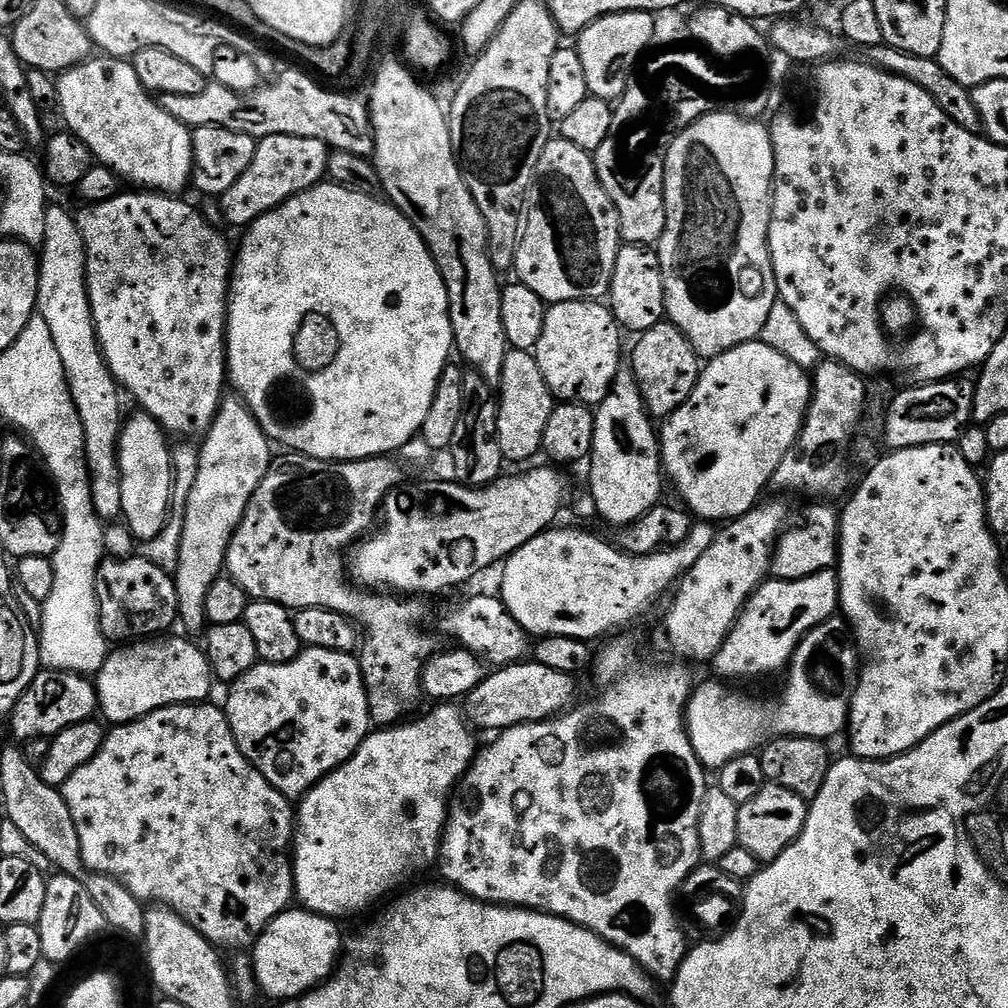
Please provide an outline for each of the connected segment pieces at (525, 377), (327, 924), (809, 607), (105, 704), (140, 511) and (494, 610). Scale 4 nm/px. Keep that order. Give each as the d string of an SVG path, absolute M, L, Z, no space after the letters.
M517 348L509 350L502 362L496 405L496 437L505 461L528 460L541 455L546 422L550 422L553 407L552 391L546 386L546 378L542 378L542 370L538 370L535 355Z
M299 906L289 907L287 912L275 916L266 926L266 930L251 945L250 959L252 961L252 975L256 978L257 989L268 996L273 996L277 1002L295 1000L320 987L338 967L342 956L342 940L340 944L340 928L335 919L320 916L316 912L307 911Z
M832 570L797 580L765 579L740 611L740 617L730 630L726 642L722 642L712 657L710 667L717 672L713 673L724 682L756 680L759 676L783 673L805 634L823 620L833 619L839 594L840 581Z
M172 635L128 642L109 651L102 670L94 676L98 712L109 725L129 724L159 708L199 704L211 697L208 695L212 692L214 677L203 647Z
M139 414L123 421L117 442L117 466L121 476L121 492L123 512L122 520L129 533L136 536L141 542L153 540L162 530L162 526L172 512L172 455L170 444L166 439L166 433L153 416Z
M499 595L472 596L464 600L444 621L440 628L448 636L453 636L459 647L468 649L469 652L479 656L481 660L492 666L505 664L519 664L530 652L530 636L524 627L518 623L508 612L508 607Z

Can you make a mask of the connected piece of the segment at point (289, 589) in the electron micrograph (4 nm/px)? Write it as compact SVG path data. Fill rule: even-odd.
M288 454L285 457L285 460L277 459L273 463L262 478L258 490L254 490L224 559L226 575L238 582L238 586L242 586L242 590L252 600L278 602L290 610L325 608L351 620L362 630L358 659L360 673L368 691L370 718L376 726L395 726L411 717L415 713L412 711L422 701L420 679L424 673L424 664L436 655L438 645L430 633L420 629L420 619L424 612L416 601L419 599L377 594L357 586L346 571L346 553L377 523L384 500L402 482L400 468L395 464L395 459L387 456L339 462L316 460L313 456L299 454Z

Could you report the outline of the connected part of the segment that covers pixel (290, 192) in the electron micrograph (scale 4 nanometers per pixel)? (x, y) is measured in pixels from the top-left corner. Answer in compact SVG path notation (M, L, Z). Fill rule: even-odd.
M290 134L259 137L254 162L246 166L246 174L218 198L223 223L233 224L239 230L247 229L262 214L321 183L328 175L329 155L328 145L314 138L298 138Z

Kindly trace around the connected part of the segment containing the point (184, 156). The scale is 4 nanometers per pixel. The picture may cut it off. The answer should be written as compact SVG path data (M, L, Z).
M89 58L82 64L59 73L56 80L58 90L58 112L64 115L67 131L87 146L93 157L103 167L110 169L121 181L133 180L140 190L151 190L157 194L180 194L189 187L192 162L193 129L187 128L153 99L148 89L140 85L138 74L131 62L124 58Z

